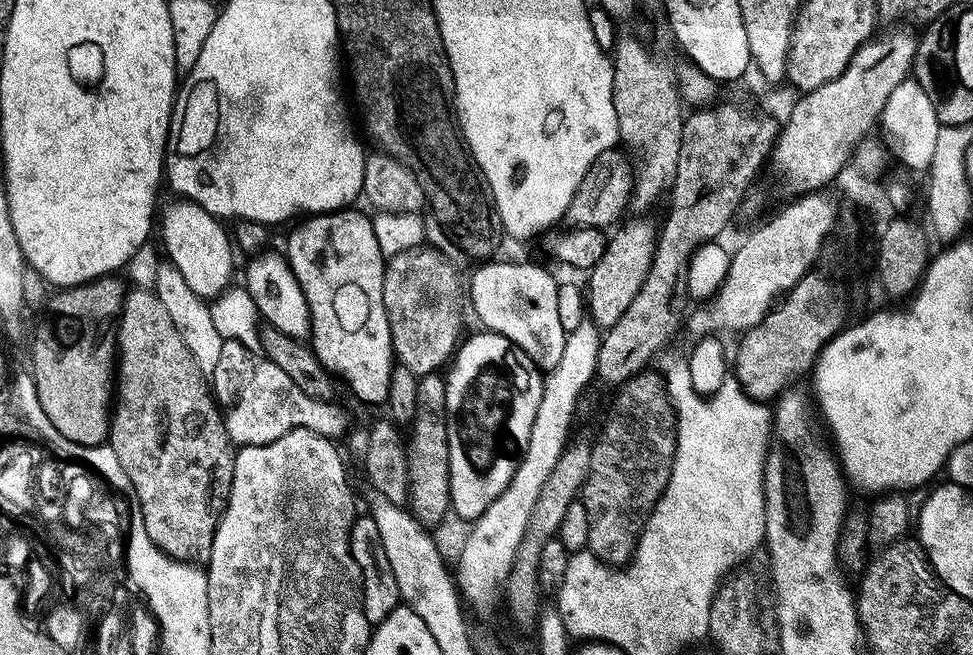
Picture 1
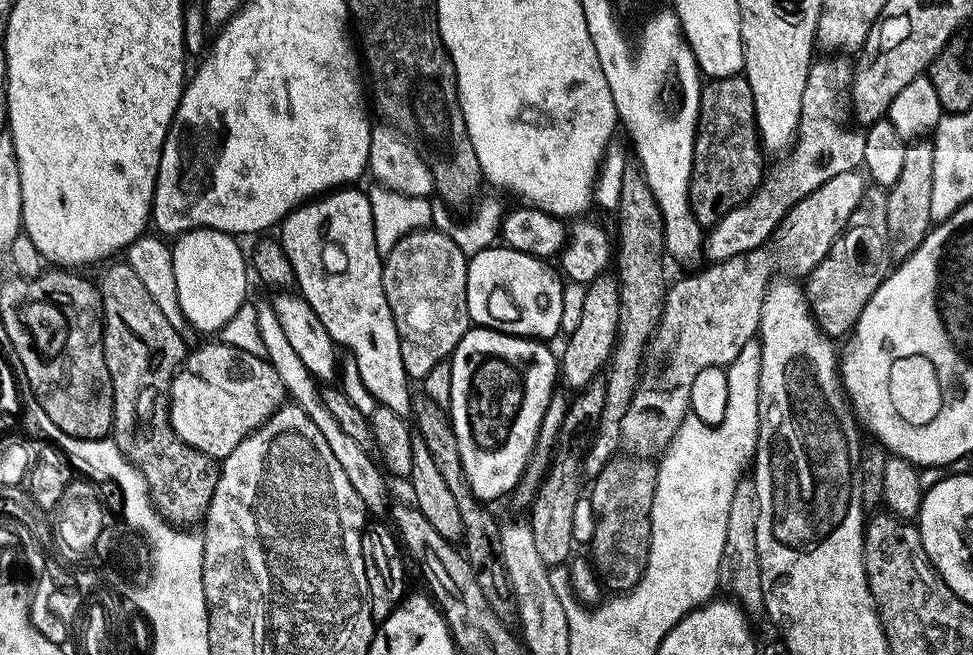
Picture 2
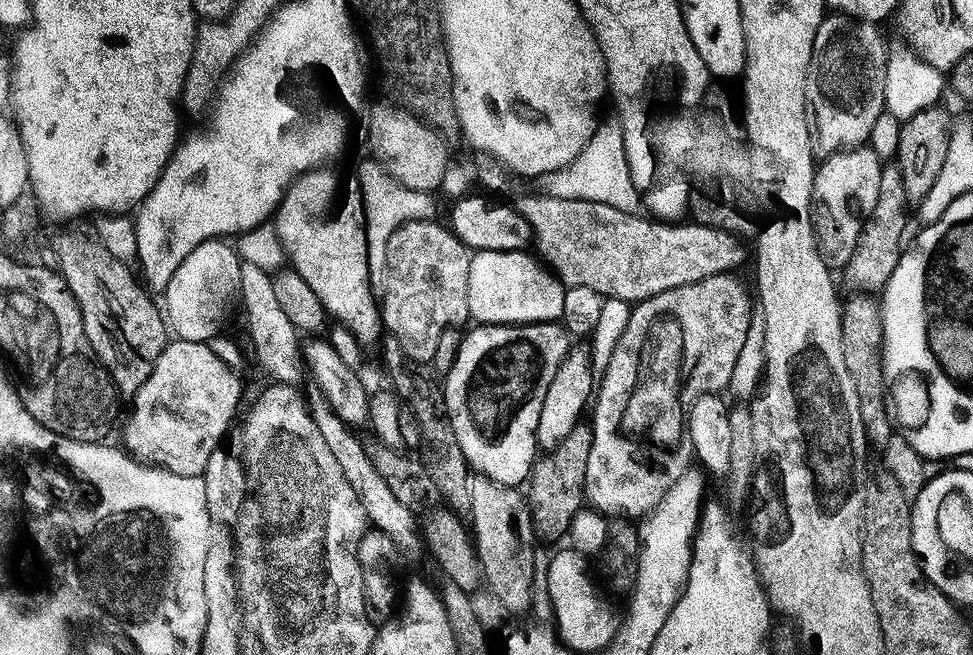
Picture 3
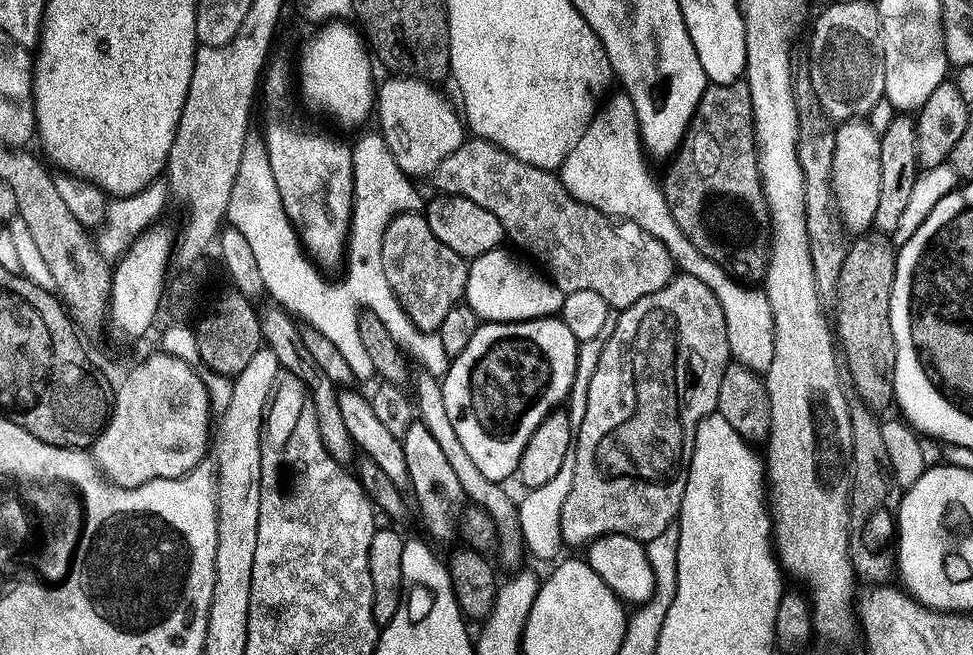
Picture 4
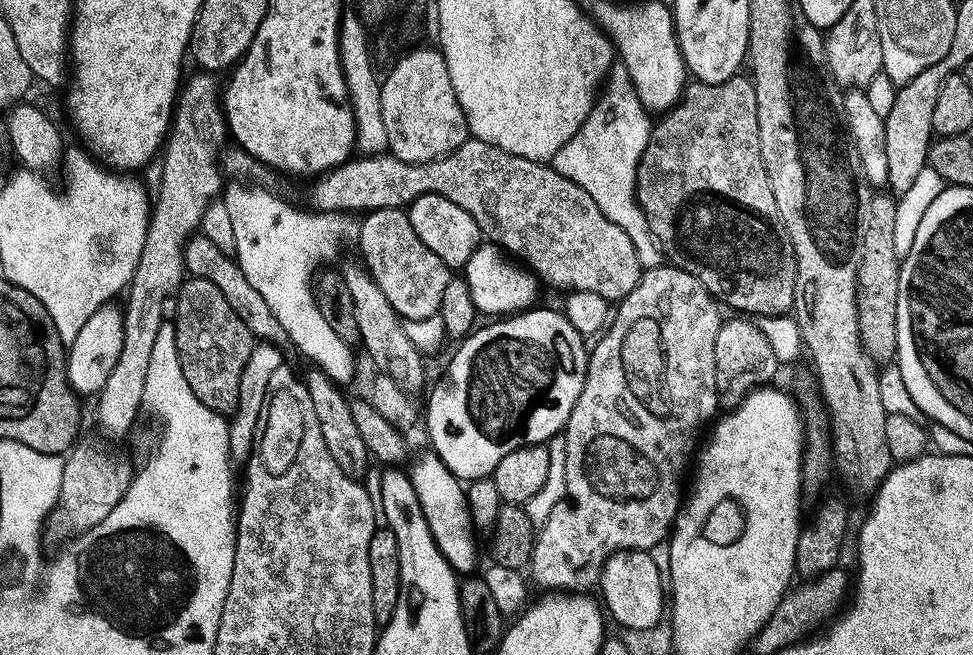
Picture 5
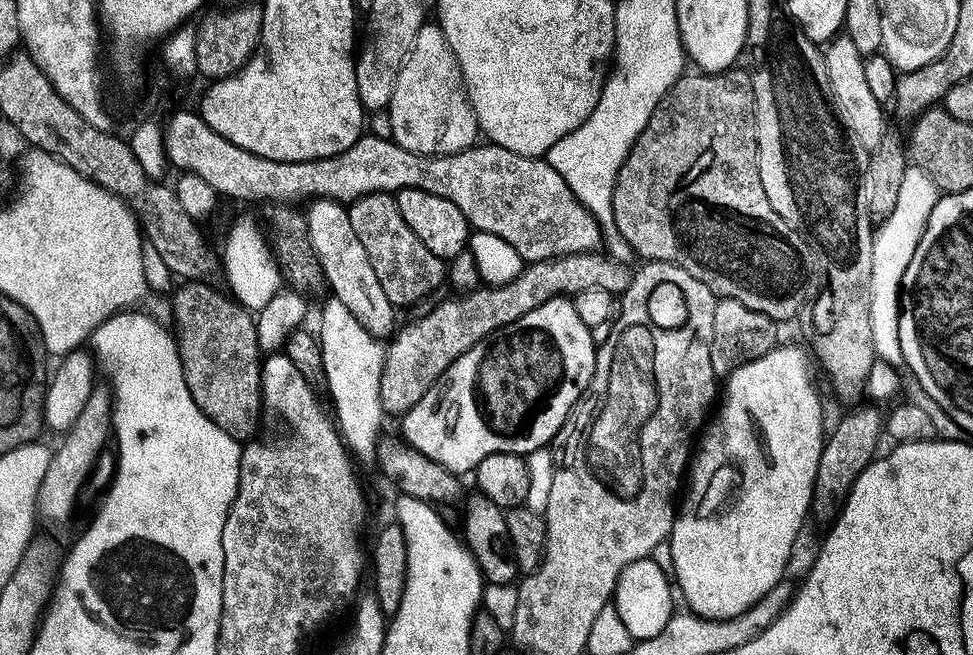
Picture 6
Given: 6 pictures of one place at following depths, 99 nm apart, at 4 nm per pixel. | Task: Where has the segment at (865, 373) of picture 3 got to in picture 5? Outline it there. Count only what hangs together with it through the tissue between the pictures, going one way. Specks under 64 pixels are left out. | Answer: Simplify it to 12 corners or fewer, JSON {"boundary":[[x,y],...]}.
{"boundary":[[897,199],[865,213],[856,301],[863,348],[878,364],[897,350],[901,259]]}

